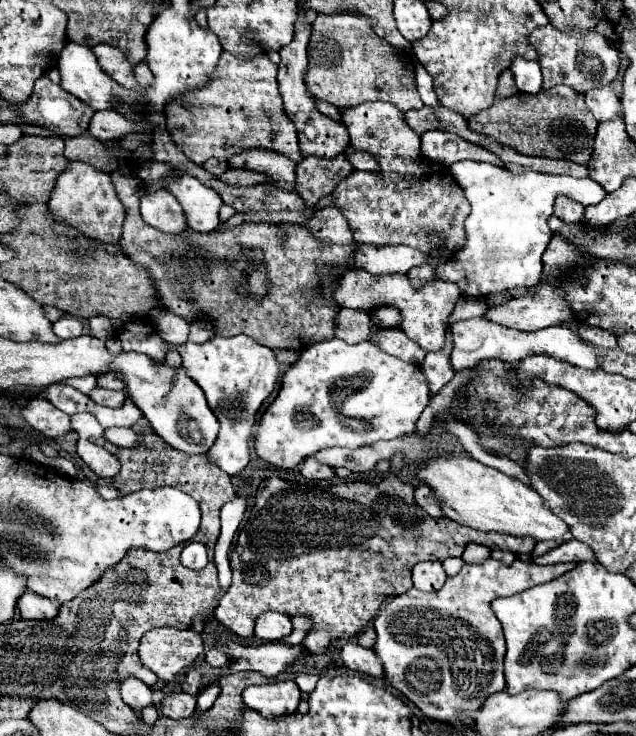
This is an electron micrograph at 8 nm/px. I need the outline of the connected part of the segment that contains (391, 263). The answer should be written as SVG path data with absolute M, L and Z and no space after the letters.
M360 245L360 255L352 267L368 267L372 273L390 273L390 271L410 271L414 265L428 263L428 255L420 253L408 245L388 245L388 247L364 247Z

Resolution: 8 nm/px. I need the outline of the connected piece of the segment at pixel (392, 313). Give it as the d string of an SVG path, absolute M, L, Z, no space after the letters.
M380 307L370 313L372 321L380 328L395 328L402 322L398 309L394 307Z

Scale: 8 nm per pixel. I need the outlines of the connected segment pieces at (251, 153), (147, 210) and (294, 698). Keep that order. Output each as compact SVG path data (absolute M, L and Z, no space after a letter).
M248 149L248 151L240 151L238 155L232 155L228 159L228 165L252 169L252 171L266 171L266 175L272 175L274 179L284 181L284 185L278 185L278 187L294 191L296 163L282 153L274 153L268 149Z
M166 189L146 193L140 199L140 215L148 225L166 233L176 233L188 227L182 215L182 207Z
M274 681L248 687L242 693L244 705L268 717L294 713L300 703L300 689L294 681Z

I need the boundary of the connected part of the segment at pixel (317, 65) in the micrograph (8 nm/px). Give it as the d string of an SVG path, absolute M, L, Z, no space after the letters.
M318 15L312 23L308 43L308 91L336 107L356 107L366 101L388 101L402 111L424 107L414 77L414 61L408 51L392 49L374 31L366 17L360 15Z

